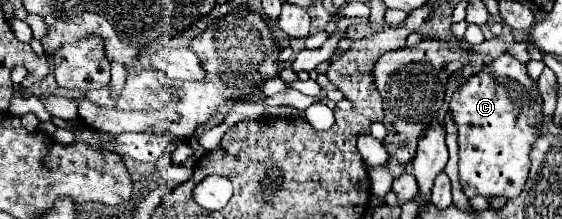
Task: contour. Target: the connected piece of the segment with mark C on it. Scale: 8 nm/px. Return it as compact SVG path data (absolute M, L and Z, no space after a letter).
M511 53L499 55L457 87L451 97L451 113L459 127L459 181L463 193L469 199L477 195L515 199L523 191L523 185L527 181L531 167L529 153L543 127L543 99L539 95L537 81L529 77L527 65L515 59Z

